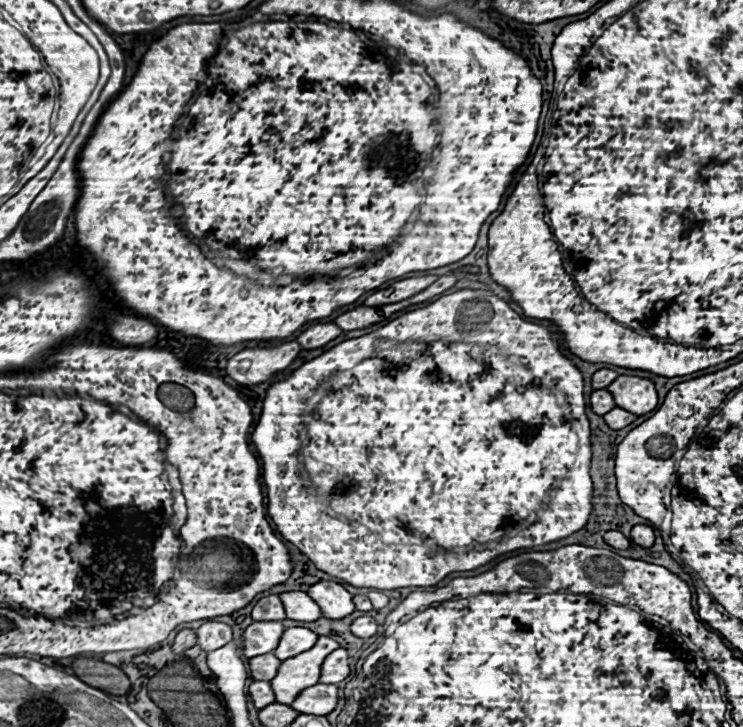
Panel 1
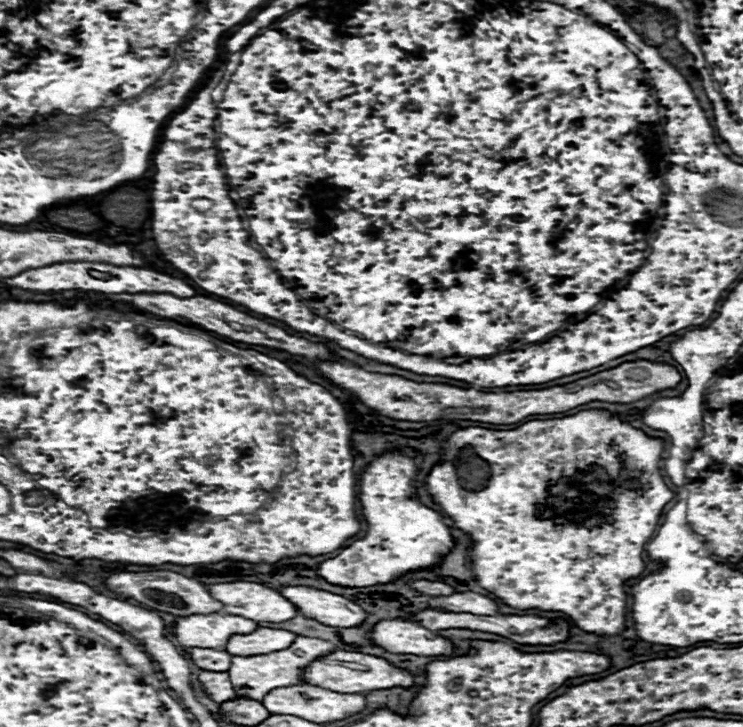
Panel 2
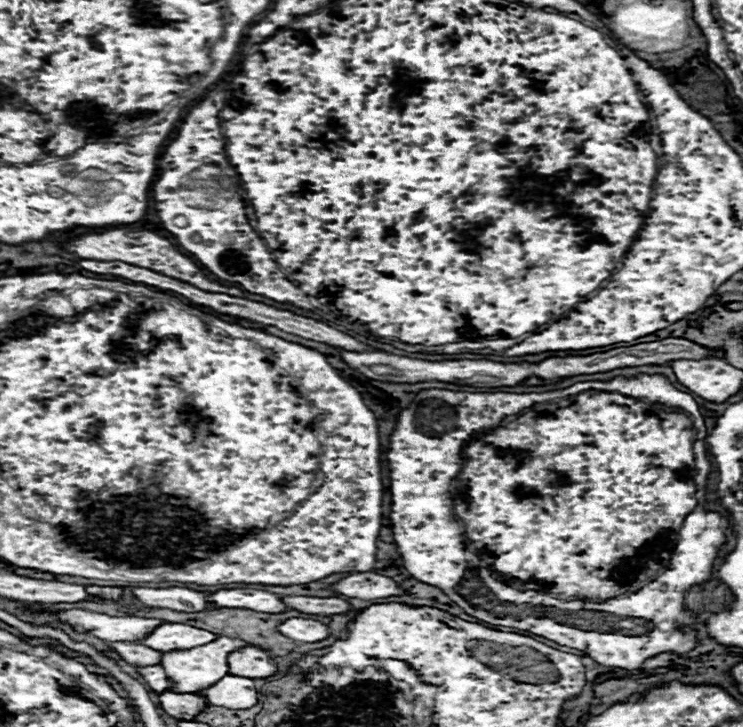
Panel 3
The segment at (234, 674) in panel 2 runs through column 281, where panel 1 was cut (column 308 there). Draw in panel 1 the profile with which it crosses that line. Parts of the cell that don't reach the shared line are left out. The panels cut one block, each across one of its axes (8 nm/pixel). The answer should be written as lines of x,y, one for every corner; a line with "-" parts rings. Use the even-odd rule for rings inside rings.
320,636
314,648
284,660
278,668
278,674
272,678
274,694
280,704
292,704
298,692
320,682
322,664
330,652
340,648
340,644
328,636

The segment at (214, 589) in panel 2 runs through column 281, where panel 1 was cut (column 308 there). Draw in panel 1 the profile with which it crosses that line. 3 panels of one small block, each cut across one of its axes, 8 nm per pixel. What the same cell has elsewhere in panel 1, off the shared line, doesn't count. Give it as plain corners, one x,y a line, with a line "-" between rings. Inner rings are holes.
282,592
280,600
286,608
286,616
290,620
298,620
298,622
314,622
318,618
322,618
322,610
320,606
308,596
308,592

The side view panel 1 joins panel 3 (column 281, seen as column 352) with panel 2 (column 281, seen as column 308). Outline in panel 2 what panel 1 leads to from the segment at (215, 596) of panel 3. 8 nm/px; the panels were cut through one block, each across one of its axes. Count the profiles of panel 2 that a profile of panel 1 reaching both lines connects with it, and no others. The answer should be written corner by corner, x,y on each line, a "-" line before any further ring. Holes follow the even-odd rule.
286,586
278,592
286,596
286,600
290,600
302,616
318,620
326,626
350,628
360,626
366,618
366,612
358,604
326,590
316,590
308,586

